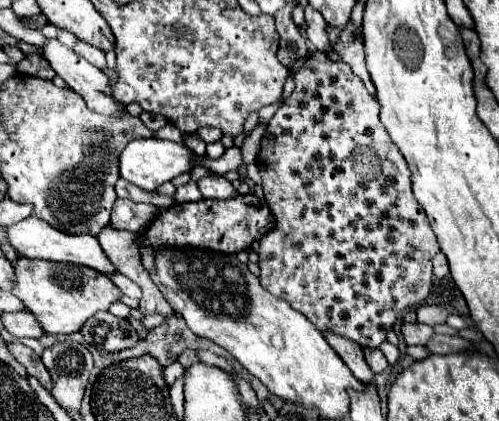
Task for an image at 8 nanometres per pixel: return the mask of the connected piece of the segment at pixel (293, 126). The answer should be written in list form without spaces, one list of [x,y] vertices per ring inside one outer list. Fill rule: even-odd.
[[[313,51],[309,59],[295,73],[295,89],[281,103],[277,113],[267,123],[265,135],[261,139],[261,151],[257,155],[257,167],[263,179],[265,201],[273,213],[273,227],[259,241],[259,267],[261,267],[261,285],[275,297],[285,299],[293,309],[303,313],[319,331],[331,331],[351,341],[357,341],[361,347],[377,349],[383,341],[387,341],[387,333],[393,329],[399,315],[403,315],[409,307],[419,305],[427,299],[431,291],[433,265],[431,259],[439,253],[437,237],[425,217],[425,211],[417,203],[411,191],[411,171],[403,161],[399,149],[395,149],[391,137],[387,137],[383,123],[379,121],[379,103],[371,93],[367,93],[363,81],[355,77],[351,67],[343,61],[331,61],[323,51]]]

